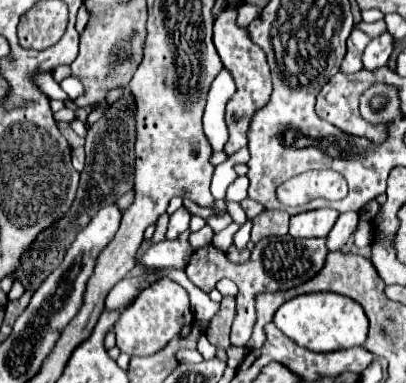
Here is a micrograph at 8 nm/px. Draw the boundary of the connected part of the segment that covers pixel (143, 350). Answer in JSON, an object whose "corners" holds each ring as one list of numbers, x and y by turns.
{"corners":[[159,279,157,283,149,285,131,307,127,307,121,317,117,319,113,331,117,335,117,347,127,355,151,355,163,349,179,331,183,325,193,321,193,313,189,309,189,295,187,291,171,281,171,279]]}

